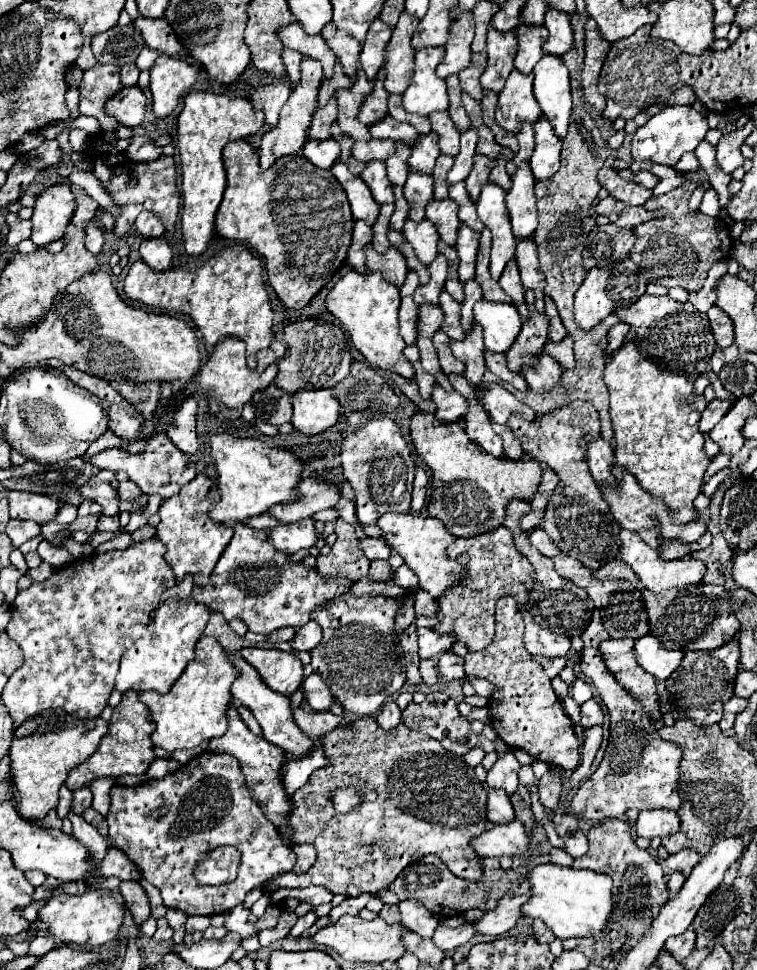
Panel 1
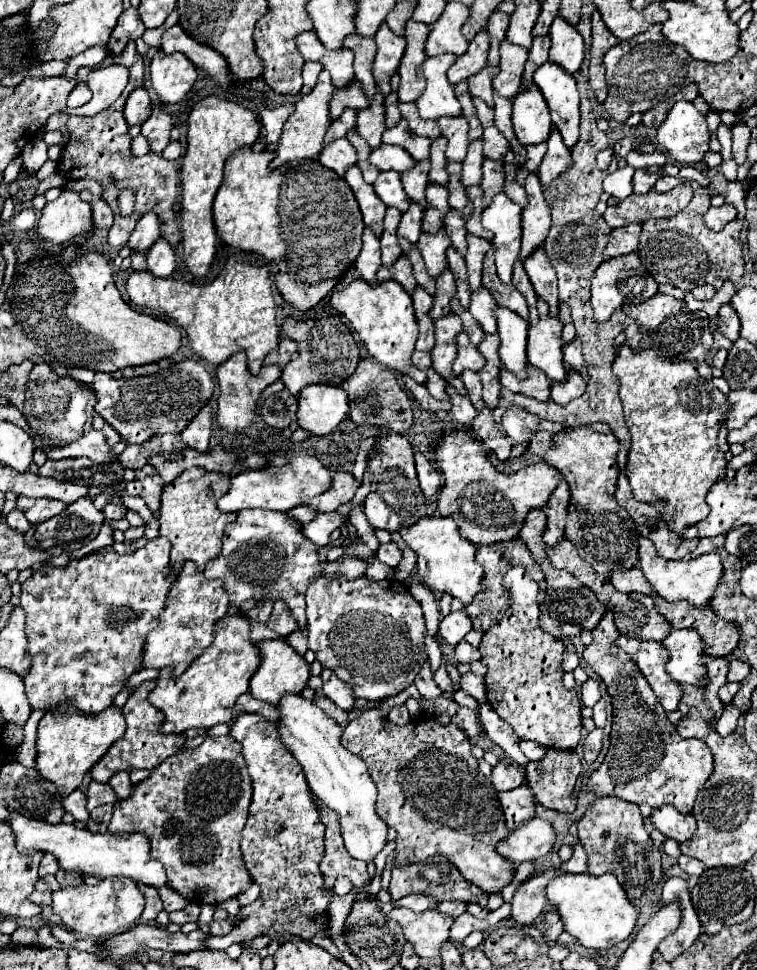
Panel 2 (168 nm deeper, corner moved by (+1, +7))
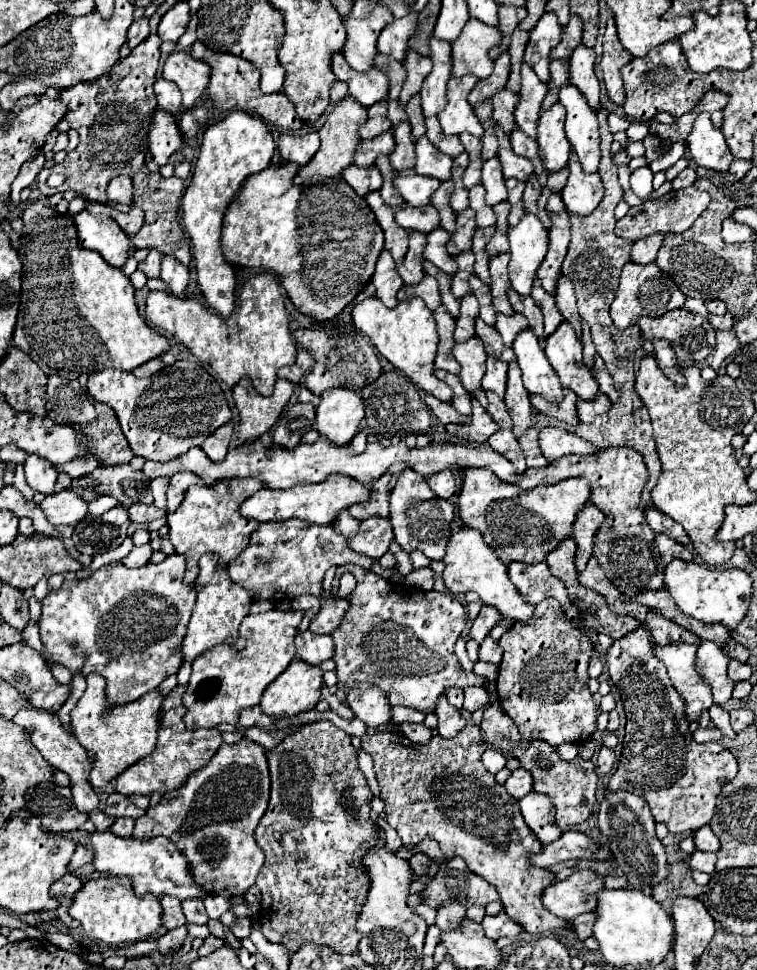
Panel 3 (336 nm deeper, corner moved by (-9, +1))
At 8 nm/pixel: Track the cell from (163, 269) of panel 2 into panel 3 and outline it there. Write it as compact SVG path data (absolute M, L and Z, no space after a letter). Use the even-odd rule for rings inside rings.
M164 255L162 257L162 273L160 273L160 279L168 285L170 293L172 295L180 295L186 285L188 285L188 267L182 265L178 259L170 257L170 255Z

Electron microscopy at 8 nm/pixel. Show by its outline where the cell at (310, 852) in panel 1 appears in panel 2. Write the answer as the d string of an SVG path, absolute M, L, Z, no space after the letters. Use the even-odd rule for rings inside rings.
M240 715L232 723L230 735L242 745L242 755L254 787L240 847L252 881L262 887L262 907L228 935L208 935L204 947L224 951L232 943L248 941L258 935L292 935L302 941L312 941L318 933L328 935L328 905L336 893L334 889L324 889L324 875L318 869L324 857L324 825L320 821L318 803L304 779L304 771L288 747L280 743L276 721L268 721L262 715Z

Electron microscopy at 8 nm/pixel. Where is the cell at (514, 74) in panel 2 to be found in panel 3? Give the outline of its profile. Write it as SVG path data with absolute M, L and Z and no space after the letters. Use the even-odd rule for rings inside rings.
M522 63L520 75L522 75L522 89L520 89L520 101L514 109L514 117L516 117L516 125L528 137L534 137L542 97L546 95L546 85L538 81L538 75L534 73L534 69L530 69L528 63Z

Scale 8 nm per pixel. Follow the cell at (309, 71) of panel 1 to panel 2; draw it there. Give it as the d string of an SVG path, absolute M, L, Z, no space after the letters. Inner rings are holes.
M322 71L320 79L318 79L318 85L312 89L310 95L300 97L300 101L296 103L296 113L292 113L288 123L284 125L284 135L282 135L282 139L278 143L278 149L276 149L278 157L270 163L272 169L278 169L278 167L282 167L284 163L290 163L290 161L316 159L320 155L320 151L324 149L324 135L328 131L328 123L332 123L330 107L328 107L328 103L332 99L332 93L334 93L332 79L328 75L328 71Z

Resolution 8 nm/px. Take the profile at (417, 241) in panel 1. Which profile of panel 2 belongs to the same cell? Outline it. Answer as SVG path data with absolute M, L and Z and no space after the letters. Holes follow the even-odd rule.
M438 231L436 235L430 233L422 233L420 241L418 241L418 249L424 257L428 275L432 275L434 279L438 279L446 269L448 269L448 261L446 261L446 251L450 247L450 239L446 235L446 231Z

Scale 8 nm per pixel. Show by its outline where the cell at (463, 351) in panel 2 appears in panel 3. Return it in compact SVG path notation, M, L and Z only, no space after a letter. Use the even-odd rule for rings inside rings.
M488 355L486 359L486 373L482 377L482 389L490 389L504 397L506 391L506 363L498 361L496 357Z

